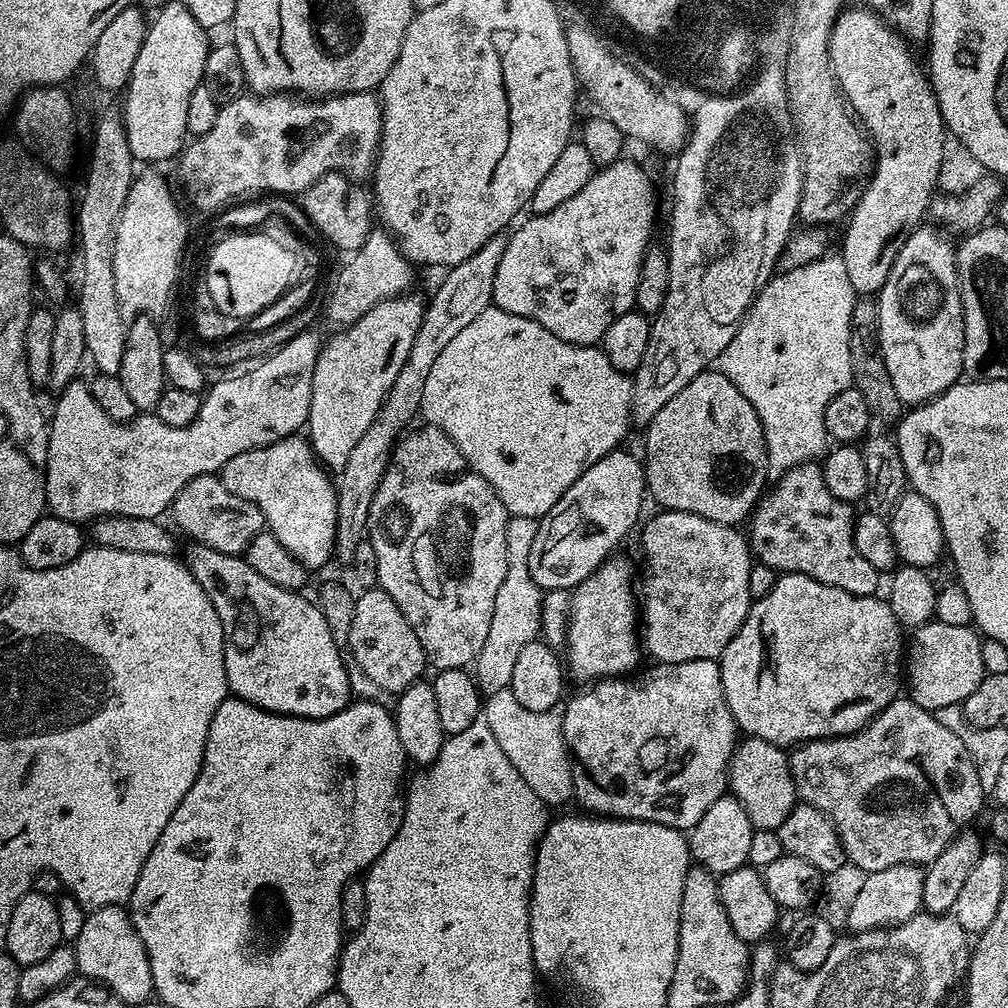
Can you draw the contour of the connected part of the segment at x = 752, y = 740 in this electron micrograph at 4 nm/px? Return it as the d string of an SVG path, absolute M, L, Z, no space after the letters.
M757 736L741 739L736 745L732 765L728 767L728 788L731 795L742 802L753 829L765 828L775 832L782 822L786 822L786 814L797 806L798 797L788 758L785 749Z

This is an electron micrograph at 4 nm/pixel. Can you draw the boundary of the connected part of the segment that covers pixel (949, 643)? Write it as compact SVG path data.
M931 620L915 629L906 652L909 699L931 712L939 712L950 705L961 705L985 678L982 644L979 633L970 626L951 626Z

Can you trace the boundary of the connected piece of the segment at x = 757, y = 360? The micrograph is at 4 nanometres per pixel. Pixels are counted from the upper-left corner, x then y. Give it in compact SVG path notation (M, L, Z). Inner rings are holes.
M825 254L822 258L818 258L806 266L781 271L779 274L773 275L772 279L760 289L760 293L748 307L748 313L741 320L734 338L730 338L730 346L726 346L726 350L720 355L719 371L723 372L726 378L730 378L730 382L734 382L734 386L738 386L738 390L742 390L742 395L748 399L750 406L754 406L754 410L762 422L766 454L768 455L768 471L773 477L779 478L799 464L819 461L829 451L830 437L826 430L826 406L830 406L830 398L834 398L834 394L842 394L842 390L853 387L850 334L851 314L857 299L856 291L850 286L850 277L846 274L846 262L842 262L839 254Z

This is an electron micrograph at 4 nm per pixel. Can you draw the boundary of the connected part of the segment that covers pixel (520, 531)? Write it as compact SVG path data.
M509 517L506 528L506 575L498 586L494 600L494 615L490 620L489 633L485 645L474 661L474 675L481 693L492 695L505 691L512 683L515 659L522 647L539 637L541 626L541 602L543 589L530 574L530 552L533 550L534 536L537 534L539 521Z

